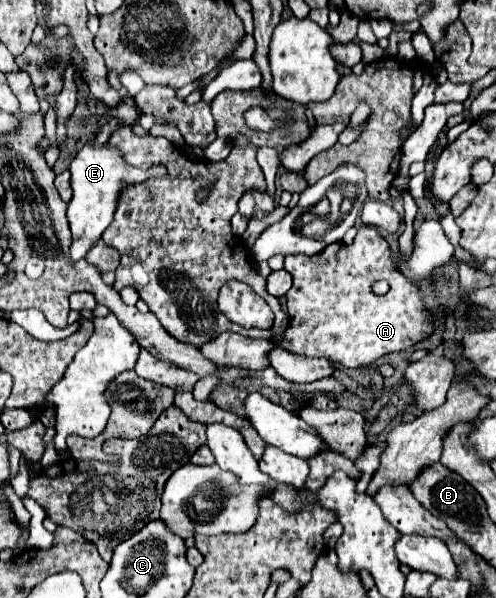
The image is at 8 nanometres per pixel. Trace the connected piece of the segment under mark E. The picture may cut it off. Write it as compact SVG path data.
M85 144L85 148L71 162L69 170L71 170L73 198L67 208L67 220L69 220L71 234L73 234L71 260L77 262L77 260L85 258L85 254L95 246L95 242L101 238L105 228L111 224L113 212L117 208L119 192L127 184L137 184L137 182L147 180L149 174L143 170L137 170L133 166L127 166L125 160L121 158L119 150L107 148L107 146L101 146L95 150L95 148L91 148L91 144Z

